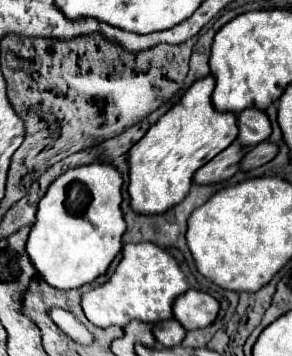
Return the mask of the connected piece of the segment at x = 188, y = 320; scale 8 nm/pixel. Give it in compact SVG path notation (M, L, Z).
M193 288L183 296L179 296L173 306L175 306L173 310L175 320L179 320L185 330L197 330L209 326L219 312L219 302L213 296Z

